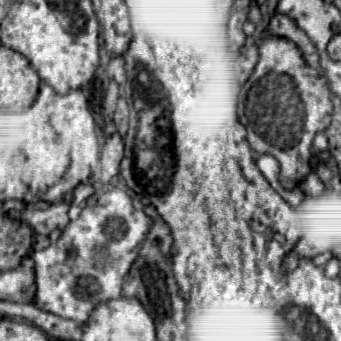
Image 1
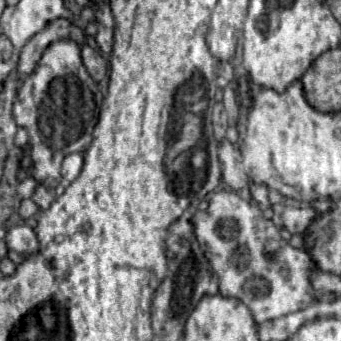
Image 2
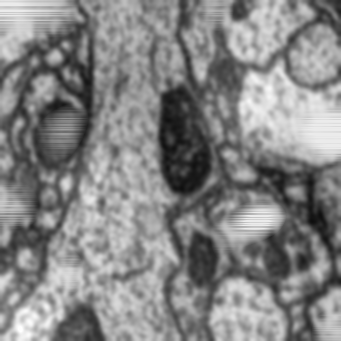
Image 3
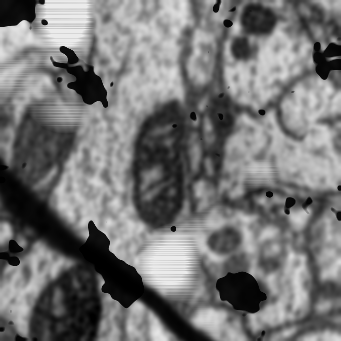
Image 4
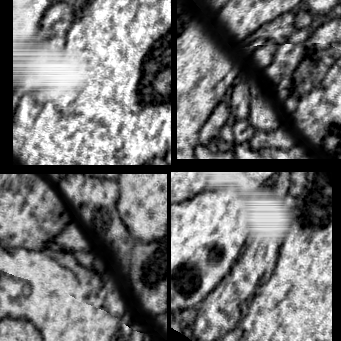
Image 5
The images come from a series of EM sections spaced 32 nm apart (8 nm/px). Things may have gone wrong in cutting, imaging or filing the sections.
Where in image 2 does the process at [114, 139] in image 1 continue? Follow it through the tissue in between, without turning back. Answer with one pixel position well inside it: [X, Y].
[233, 170]

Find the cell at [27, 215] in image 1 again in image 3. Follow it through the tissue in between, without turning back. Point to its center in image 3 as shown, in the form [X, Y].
[299, 193]

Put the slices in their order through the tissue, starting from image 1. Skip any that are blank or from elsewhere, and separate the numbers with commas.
1, 2, 4, 5, 3

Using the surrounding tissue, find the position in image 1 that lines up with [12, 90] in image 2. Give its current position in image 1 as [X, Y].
[328, 90]

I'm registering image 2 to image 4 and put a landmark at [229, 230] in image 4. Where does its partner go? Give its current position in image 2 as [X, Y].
[234, 219]

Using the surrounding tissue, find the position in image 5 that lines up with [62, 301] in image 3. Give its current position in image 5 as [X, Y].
[151, 124]

